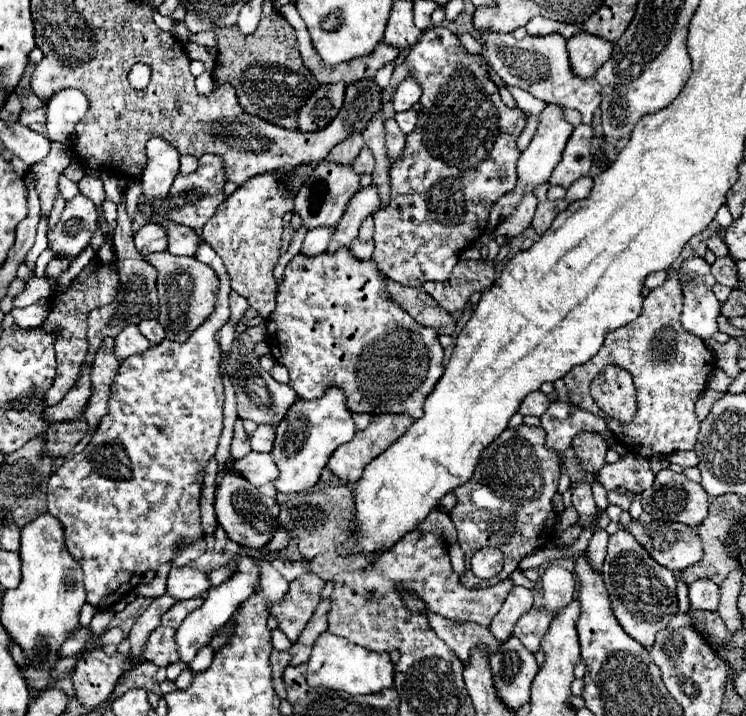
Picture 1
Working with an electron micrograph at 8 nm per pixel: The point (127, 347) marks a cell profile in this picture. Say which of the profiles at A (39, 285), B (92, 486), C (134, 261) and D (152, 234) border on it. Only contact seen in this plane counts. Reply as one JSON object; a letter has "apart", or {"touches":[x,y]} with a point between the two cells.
{"A":"apart","B":{"touches":[136,353]},"C":{"touches":[125,327]},"D":"apart"}

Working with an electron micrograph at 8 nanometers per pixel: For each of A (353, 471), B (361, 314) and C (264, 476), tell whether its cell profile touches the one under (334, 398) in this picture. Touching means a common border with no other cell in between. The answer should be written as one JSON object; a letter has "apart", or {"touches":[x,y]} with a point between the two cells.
{"A":{"touches":[338,447]},"B":{"touches":[326,391]},"C":{"touches":[276,466]}}

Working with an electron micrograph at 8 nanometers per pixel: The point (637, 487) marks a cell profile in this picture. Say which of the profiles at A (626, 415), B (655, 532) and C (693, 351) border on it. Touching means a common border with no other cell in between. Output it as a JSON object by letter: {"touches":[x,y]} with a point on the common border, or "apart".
{"A":"apart","B":"apart","C":{"touches":[638,455]}}

